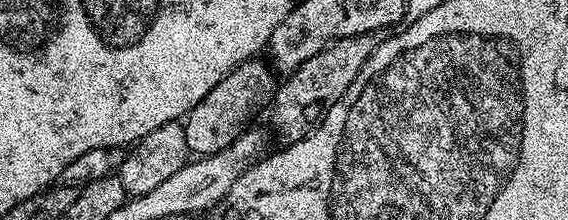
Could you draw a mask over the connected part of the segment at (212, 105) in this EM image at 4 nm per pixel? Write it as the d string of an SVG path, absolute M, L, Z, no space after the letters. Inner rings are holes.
M257 57L237 65L188 112L183 124L186 145L193 156L213 155L226 149L243 131L249 130L251 123L248 122L259 113L260 107L267 108L271 104L272 97L276 94L278 79L275 79L277 76L273 68L262 60L263 58Z

